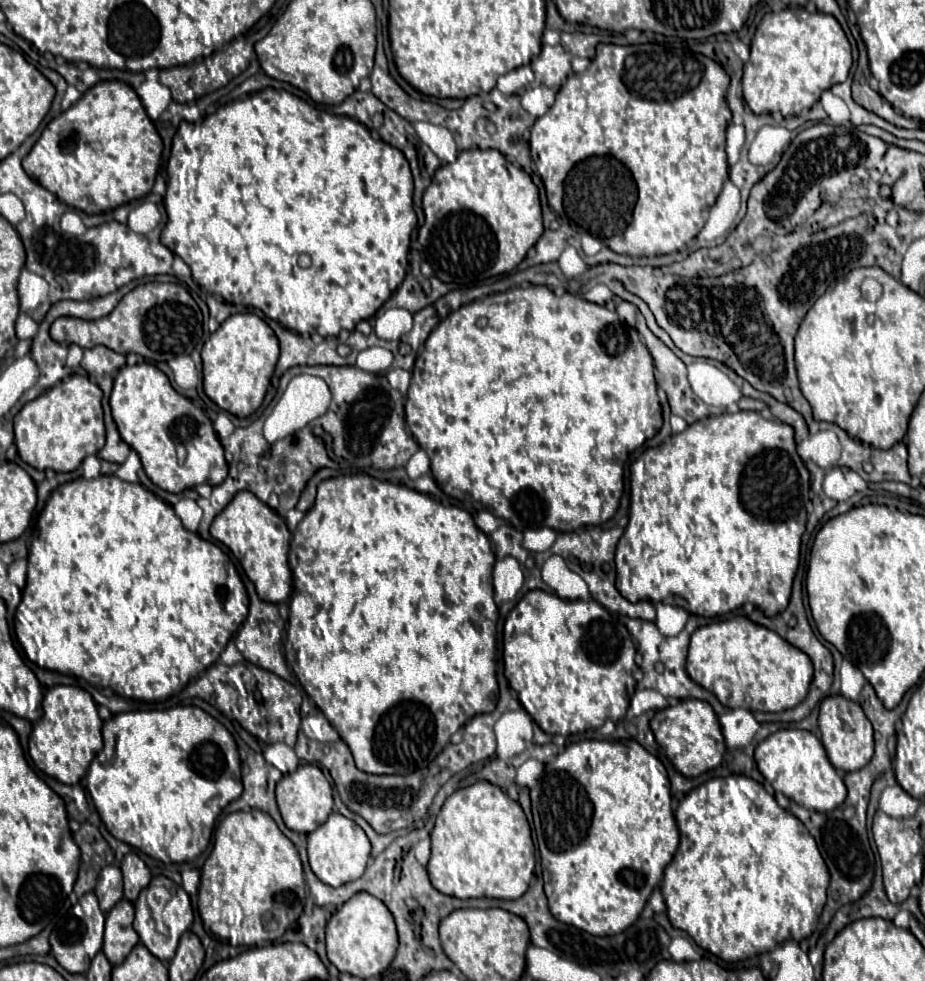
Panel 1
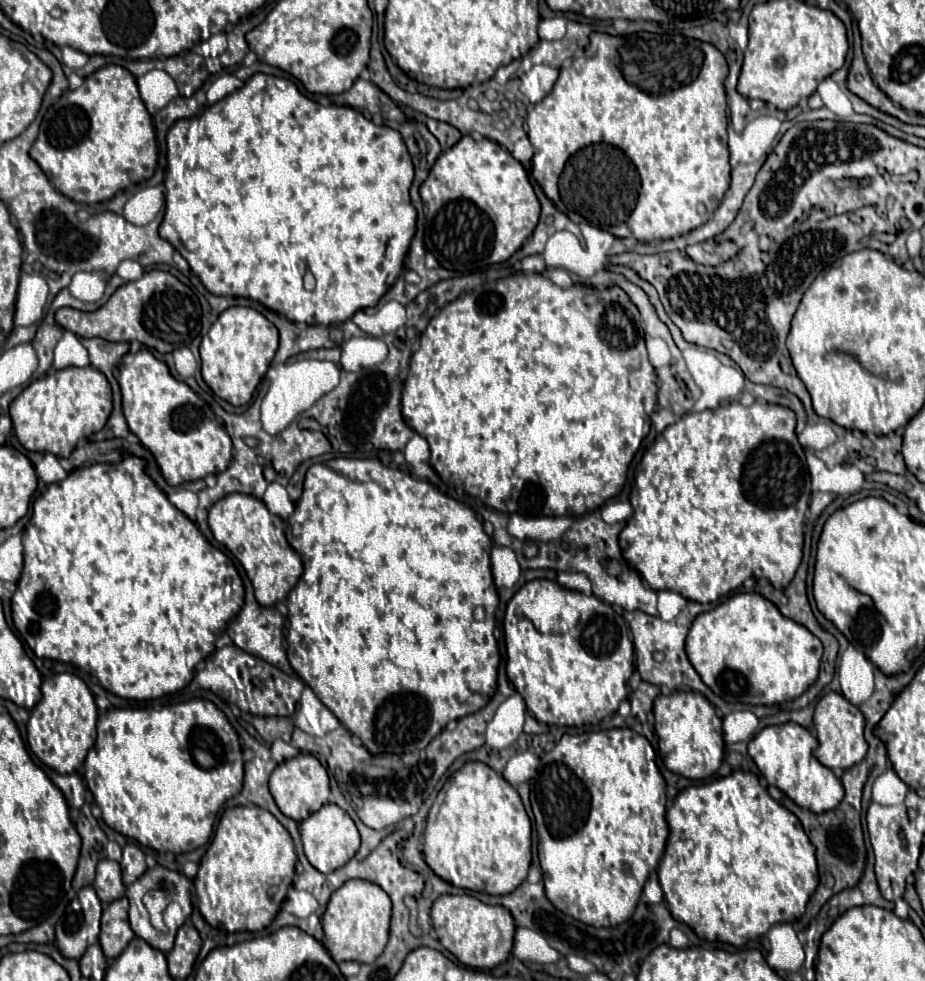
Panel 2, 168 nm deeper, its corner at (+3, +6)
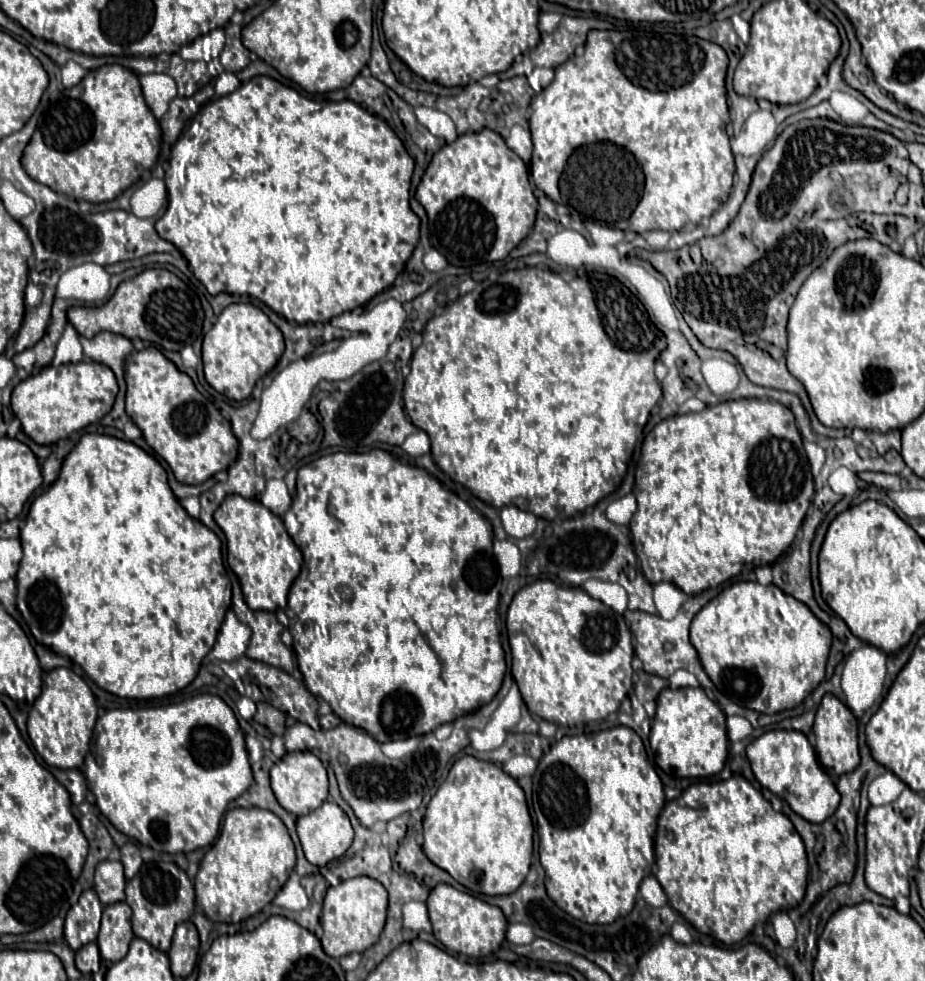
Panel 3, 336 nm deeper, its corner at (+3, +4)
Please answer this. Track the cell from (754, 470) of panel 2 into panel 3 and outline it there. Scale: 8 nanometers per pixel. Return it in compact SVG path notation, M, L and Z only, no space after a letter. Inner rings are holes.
M736 399L736 401L724 401L714 407L706 407L700 413L686 413L676 415L660 421L644 439L641 446L641 457L637 463L635 476L634 495L638 501L638 509L630 521L630 535L634 553L640 559L642 573L648 579L648 583L656 585L662 581L674 583L688 595L702 593L706 589L714 589L720 583L736 577L742 573L746 565L772 565L776 559L780 559L790 545L796 539L798 529L802 527L804 515L810 507L810 499L814 493L814 481L810 473L810 463L806 457L806 451L802 447L802 437L796 429L794 415L788 407L784 407L778 401L760 401L760 399Z

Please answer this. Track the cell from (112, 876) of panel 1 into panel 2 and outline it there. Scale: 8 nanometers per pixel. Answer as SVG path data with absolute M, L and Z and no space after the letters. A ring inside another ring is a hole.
M102 859L96 868L94 880L96 895L102 903L116 901L124 897L124 883L122 883L122 869L118 861Z

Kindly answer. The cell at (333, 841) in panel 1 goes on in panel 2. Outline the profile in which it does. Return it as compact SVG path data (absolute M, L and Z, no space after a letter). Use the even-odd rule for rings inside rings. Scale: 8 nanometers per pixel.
M326 803L320 811L304 819L300 823L300 833L302 833L302 843L304 843L304 855L308 857L310 865L316 867L320 873L332 873L338 867L346 865L360 847L360 833L354 821L344 809L340 809L334 803Z

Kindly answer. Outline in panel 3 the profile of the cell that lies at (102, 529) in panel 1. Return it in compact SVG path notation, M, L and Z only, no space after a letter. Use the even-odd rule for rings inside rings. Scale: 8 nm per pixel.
M86 433L80 439L80 443L72 449L72 453L66 457L54 485L32 501L26 517L26 525L20 531L20 541L22 541L24 557L20 561L20 569L16 575L16 585L18 585L16 607L38 643L48 645L54 653L66 655L72 661L76 661L98 687L118 697L130 697L130 699L164 697L176 693L178 689L184 689L188 683L194 681L202 659L216 643L220 623L224 621L224 615L228 611L224 603L228 589L228 575L220 555L220 539L206 525L188 517L188 513L182 509L182 505L168 487L168 475L164 467L152 455L148 455L130 441L122 441L108 435ZM156 611L164 611L166 619L152 615Z

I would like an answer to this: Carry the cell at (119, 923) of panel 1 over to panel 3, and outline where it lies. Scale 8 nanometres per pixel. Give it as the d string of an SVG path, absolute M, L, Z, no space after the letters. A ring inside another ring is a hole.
M112 903L104 907L102 913L102 929L98 933L98 947L100 947L100 955L108 961L120 961L122 957L126 957L128 945L134 937L132 933L132 909L128 907L128 903Z

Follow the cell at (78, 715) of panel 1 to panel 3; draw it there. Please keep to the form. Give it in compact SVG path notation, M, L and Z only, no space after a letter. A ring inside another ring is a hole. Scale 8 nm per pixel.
M52 669L44 675L42 693L36 699L28 717L28 735L36 753L46 765L58 769L78 769L84 763L86 751L90 751L92 729L96 723L96 701L82 677L70 669Z

